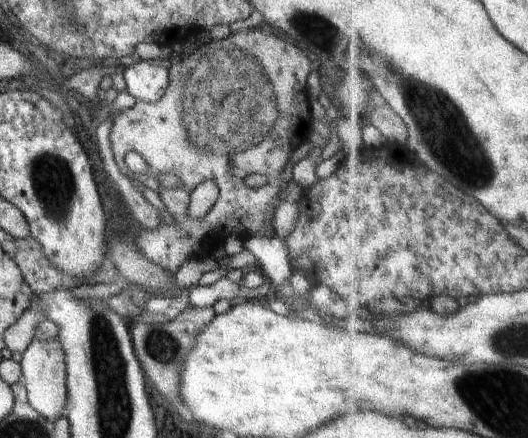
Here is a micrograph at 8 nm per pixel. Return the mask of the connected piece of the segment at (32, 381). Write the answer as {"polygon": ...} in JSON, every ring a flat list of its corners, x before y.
{"polygon":[[57,337,49,340,34,339,22,353,20,364,22,382,28,391,30,406,43,418,51,421,63,417,63,409,68,400,66,363,64,362,64,351]]}

